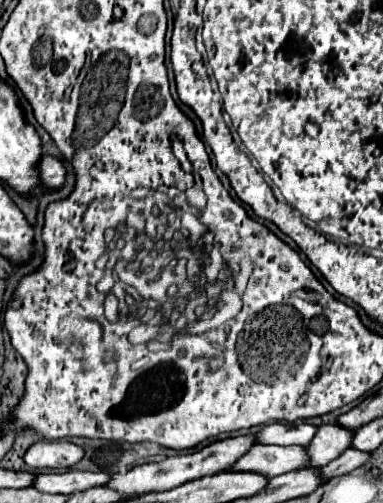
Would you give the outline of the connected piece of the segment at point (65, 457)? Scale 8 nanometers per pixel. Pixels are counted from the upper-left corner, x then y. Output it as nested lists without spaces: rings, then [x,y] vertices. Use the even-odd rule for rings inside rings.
[[[66,440],[36,442],[28,448],[24,462],[34,470],[64,470],[82,460],[82,446]]]

